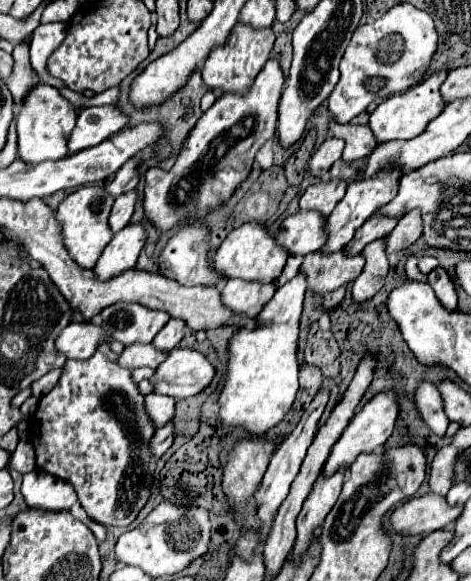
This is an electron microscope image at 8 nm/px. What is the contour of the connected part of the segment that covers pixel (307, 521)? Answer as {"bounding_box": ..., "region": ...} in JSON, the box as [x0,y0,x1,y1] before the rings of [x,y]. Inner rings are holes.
{"bounding_box":[294,467,346,559],"region":[[[346,467],[336,471],[332,477],[324,477],[324,473],[320,473],[320,477],[316,479],[316,485],[312,487],[312,493],[306,497],[304,509],[300,511],[296,521],[296,527],[298,527],[298,539],[294,545],[296,559],[300,557],[300,553],[304,553],[304,549],[308,549],[316,529],[320,529],[320,525],[324,523],[324,517],[334,507],[344,483],[344,475],[346,475]]]}

